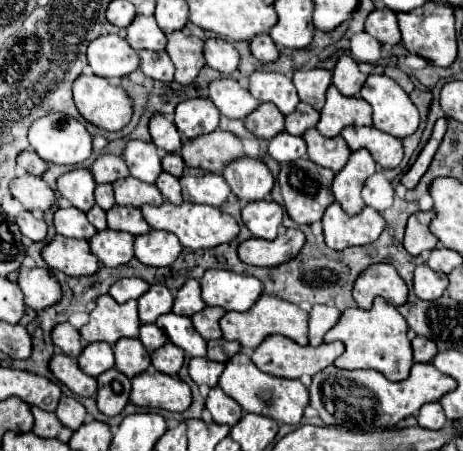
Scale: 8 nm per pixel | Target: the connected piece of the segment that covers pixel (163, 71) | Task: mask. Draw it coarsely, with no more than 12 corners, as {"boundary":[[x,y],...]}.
{"boundary":[[141,50],[141,72],[173,82],[173,62],[165,52]]}

